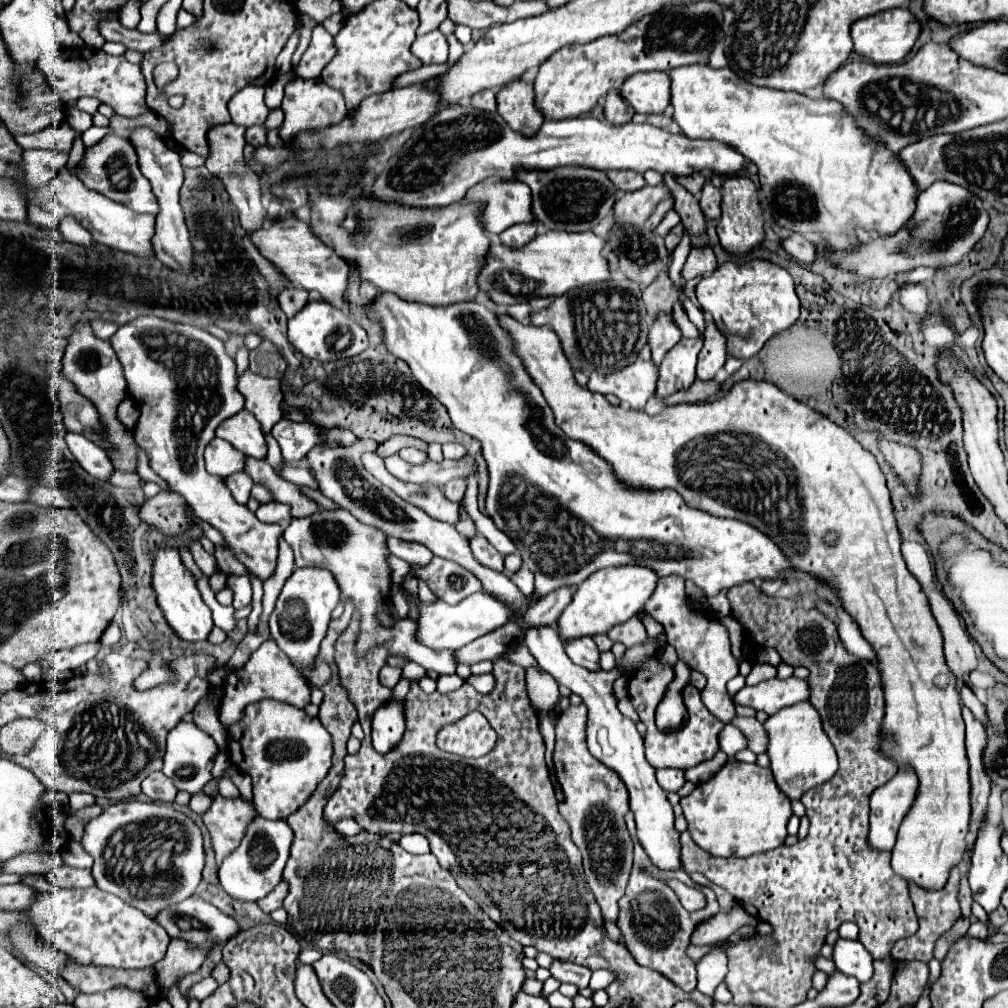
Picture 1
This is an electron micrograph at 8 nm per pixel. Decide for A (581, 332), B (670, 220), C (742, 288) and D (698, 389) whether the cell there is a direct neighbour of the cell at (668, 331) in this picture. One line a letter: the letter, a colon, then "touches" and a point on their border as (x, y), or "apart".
A: touches (648, 332)
B: apart
C: apart
D: apart

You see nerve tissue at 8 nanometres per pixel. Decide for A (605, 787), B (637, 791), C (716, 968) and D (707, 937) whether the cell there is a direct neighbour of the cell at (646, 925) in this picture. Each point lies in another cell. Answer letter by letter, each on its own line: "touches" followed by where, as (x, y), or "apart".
A: touches (631, 866)
B: touches (645, 851)
C: touches (696, 974)
D: touches (701, 924)

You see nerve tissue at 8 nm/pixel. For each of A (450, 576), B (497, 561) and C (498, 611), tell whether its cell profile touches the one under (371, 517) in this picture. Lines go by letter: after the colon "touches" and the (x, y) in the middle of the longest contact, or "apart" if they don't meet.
A: touches (463, 567)
B: touches (479, 561)
C: touches (497, 599)

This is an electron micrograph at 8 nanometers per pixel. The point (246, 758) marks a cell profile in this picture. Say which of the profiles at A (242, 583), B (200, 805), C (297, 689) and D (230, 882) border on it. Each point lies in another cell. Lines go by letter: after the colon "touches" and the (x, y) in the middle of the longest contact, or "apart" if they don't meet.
A: apart
B: apart
C: touches (260, 701)
D: touches (272, 819)

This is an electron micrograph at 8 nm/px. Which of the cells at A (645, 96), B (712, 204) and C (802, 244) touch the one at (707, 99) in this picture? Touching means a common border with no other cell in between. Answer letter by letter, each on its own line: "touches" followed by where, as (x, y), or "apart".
A: touches (668, 90)
B: apart
C: touches (802, 234)

